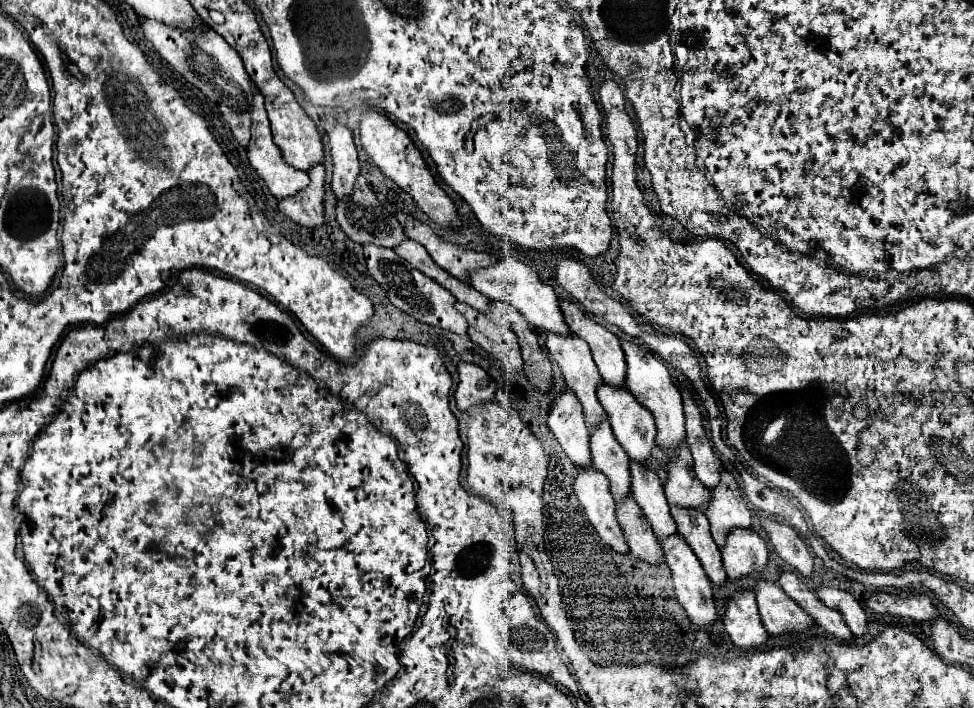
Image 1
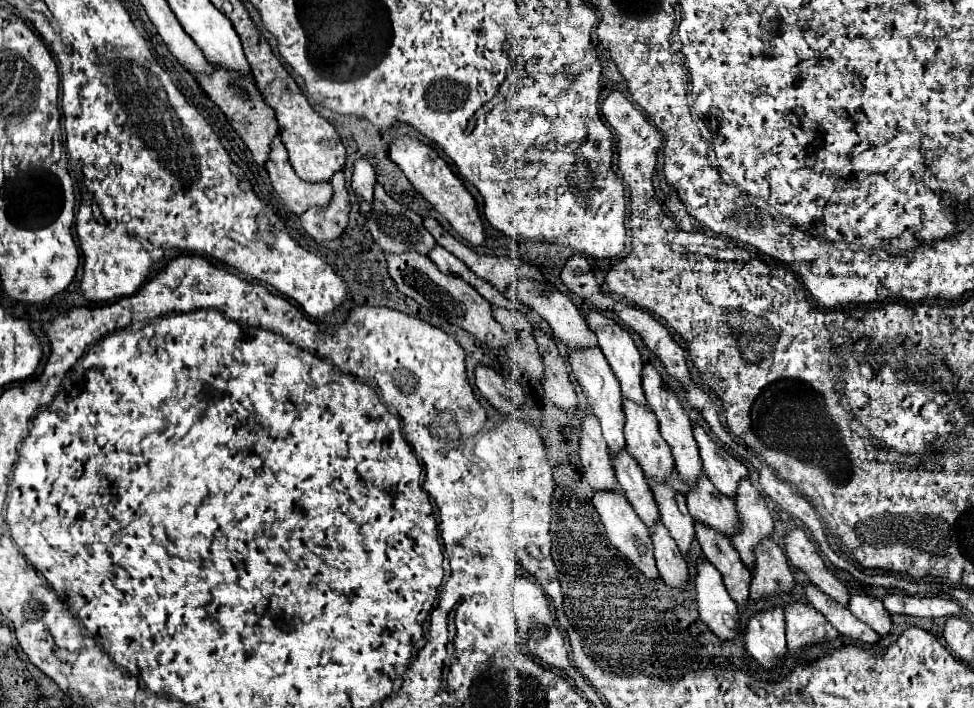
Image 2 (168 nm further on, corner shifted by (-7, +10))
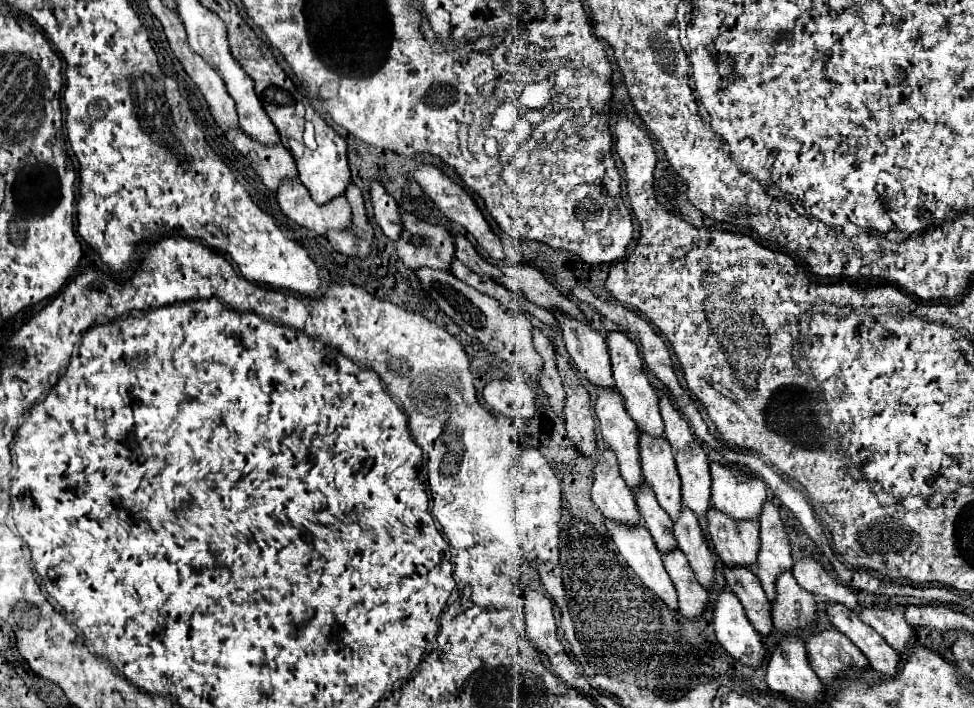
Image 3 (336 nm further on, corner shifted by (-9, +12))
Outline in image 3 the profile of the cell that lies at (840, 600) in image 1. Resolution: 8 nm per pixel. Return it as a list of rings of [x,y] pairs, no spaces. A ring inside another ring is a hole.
[[[891,606],[891,608],[865,608],[859,612],[859,618],[875,628],[887,644],[901,652],[907,644],[907,640],[913,636],[913,628],[903,618],[903,606]]]

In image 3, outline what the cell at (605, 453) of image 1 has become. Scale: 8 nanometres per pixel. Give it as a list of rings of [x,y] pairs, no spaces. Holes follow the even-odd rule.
[[[641,484],[635,488],[635,502],[641,514],[641,520],[645,524],[645,528],[651,532],[659,552],[665,550],[673,550],[677,548],[677,542],[673,542],[673,520],[669,518],[669,514],[665,514],[665,510],[661,510],[659,502],[655,500],[653,490],[647,484]]]

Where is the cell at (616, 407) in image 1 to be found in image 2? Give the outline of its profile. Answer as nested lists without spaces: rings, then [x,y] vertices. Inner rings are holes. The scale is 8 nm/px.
[[[623,400],[623,410],[627,418],[625,450],[637,460],[649,480],[665,482],[673,472],[673,456],[659,432],[655,414],[647,406],[639,406],[631,400]]]

